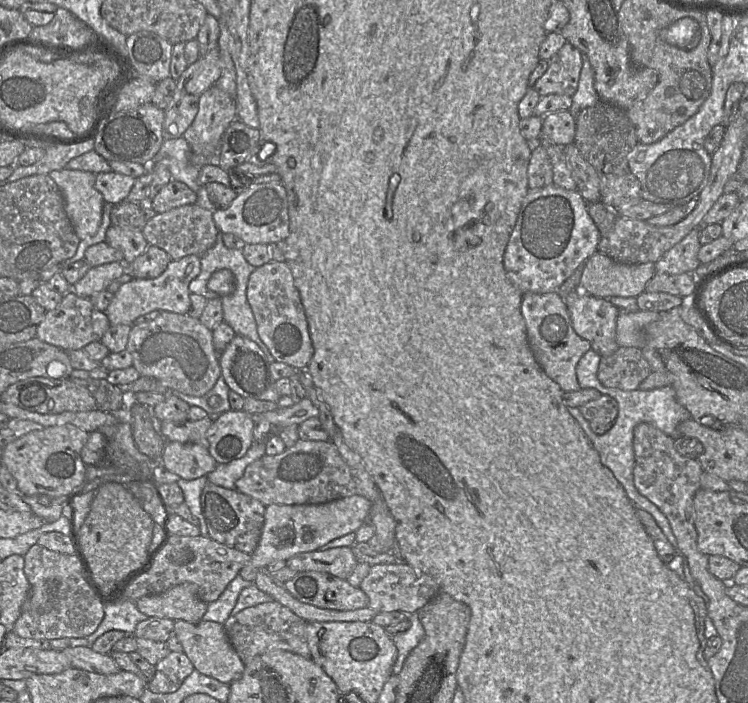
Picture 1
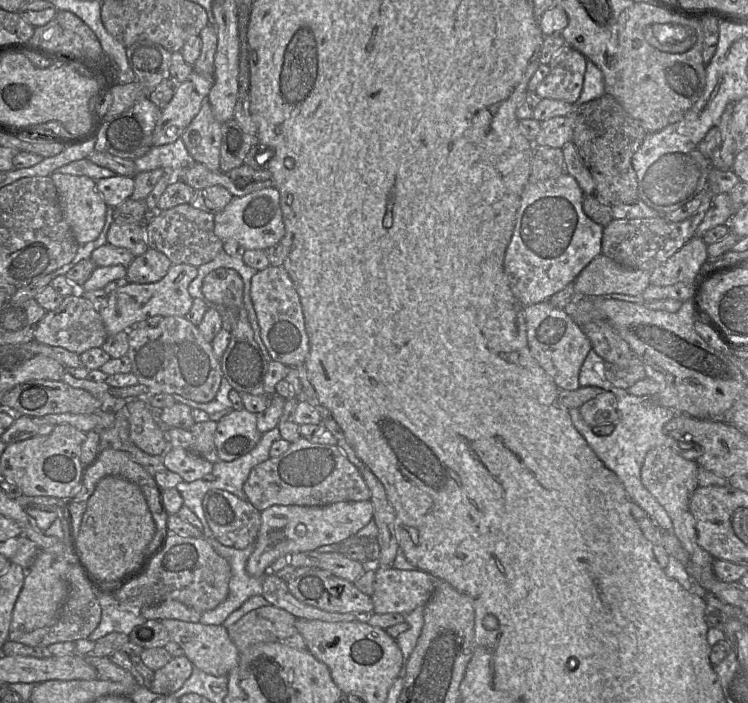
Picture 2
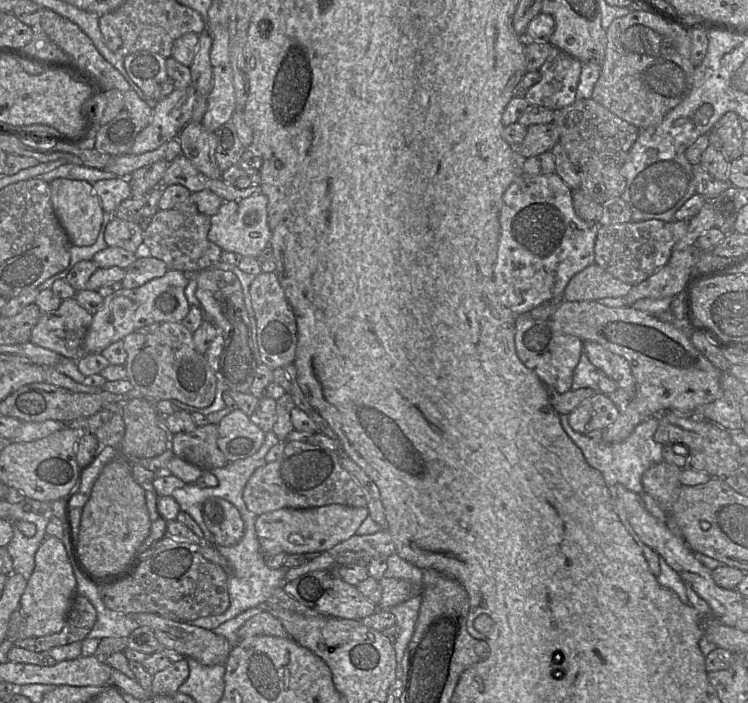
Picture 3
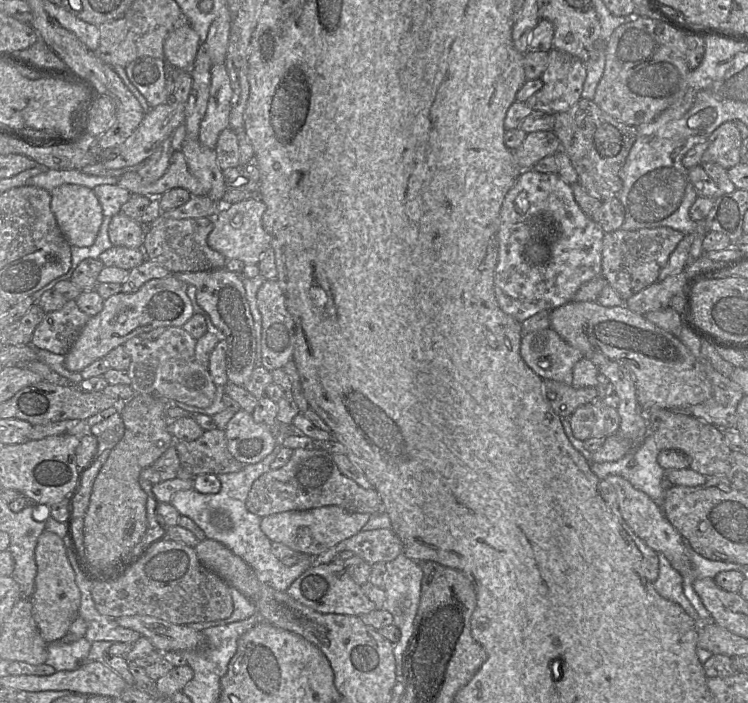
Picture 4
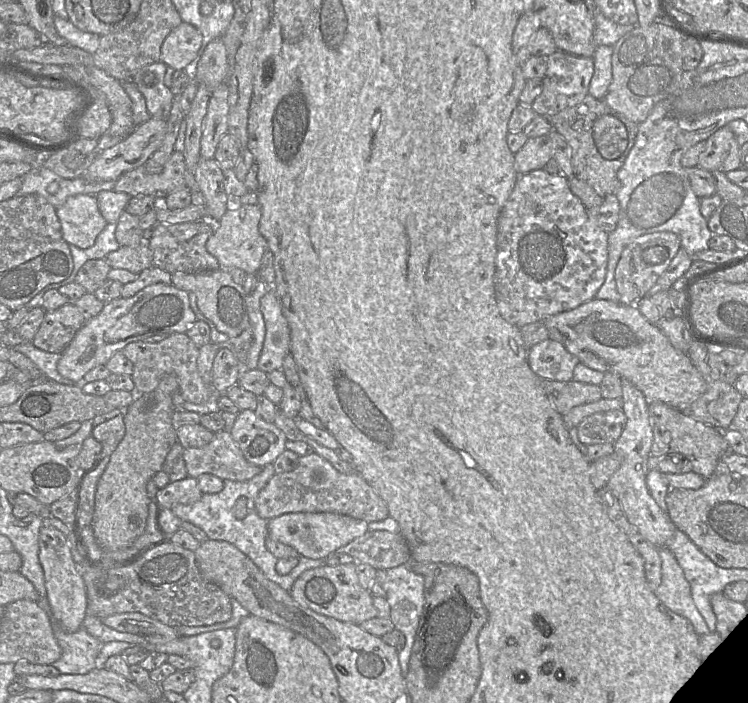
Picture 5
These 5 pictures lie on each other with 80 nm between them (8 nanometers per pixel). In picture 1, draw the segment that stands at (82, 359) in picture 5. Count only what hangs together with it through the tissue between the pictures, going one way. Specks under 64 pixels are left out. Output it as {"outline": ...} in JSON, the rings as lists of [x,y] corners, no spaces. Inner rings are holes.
{"outline":[[[196,255],[185,256],[179,260],[171,260],[166,270],[154,279],[132,278],[122,284],[105,310],[110,325],[130,325],[137,320],[147,320],[145,316],[151,312],[168,311],[187,314],[190,308],[189,284],[201,270],[201,258]]]}

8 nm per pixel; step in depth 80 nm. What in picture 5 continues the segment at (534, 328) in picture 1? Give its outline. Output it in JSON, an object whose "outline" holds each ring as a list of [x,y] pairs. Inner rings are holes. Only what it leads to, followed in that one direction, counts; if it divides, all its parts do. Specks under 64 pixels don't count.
{"outline":[[[546,339],[527,353],[528,364],[540,379],[570,381],[575,365],[580,362],[561,343]]]}

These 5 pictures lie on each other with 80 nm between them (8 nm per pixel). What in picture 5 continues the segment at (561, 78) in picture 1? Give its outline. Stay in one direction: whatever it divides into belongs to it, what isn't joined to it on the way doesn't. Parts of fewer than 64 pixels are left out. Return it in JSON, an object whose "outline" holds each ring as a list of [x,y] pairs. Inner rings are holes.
{"outline":[[[557,49],[547,57],[547,71],[542,79],[542,92],[532,103],[533,111],[540,116],[550,117],[566,108],[578,104],[588,94],[594,73],[592,57],[578,57]]]}

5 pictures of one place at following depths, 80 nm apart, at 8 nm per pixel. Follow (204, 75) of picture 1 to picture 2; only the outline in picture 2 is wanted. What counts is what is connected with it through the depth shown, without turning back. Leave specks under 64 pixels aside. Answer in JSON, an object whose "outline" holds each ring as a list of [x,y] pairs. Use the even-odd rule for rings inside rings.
{"outline":[[[192,71],[189,77],[178,85],[169,104],[161,109],[152,134],[152,145],[161,146],[175,142],[180,138],[199,113],[201,106],[214,84],[213,77]]]}

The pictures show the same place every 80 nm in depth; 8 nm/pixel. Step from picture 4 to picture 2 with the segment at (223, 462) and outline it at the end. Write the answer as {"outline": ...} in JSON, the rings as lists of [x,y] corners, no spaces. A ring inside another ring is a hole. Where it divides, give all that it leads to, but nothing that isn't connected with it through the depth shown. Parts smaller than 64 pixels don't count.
{"outline":[[[195,422],[188,429],[165,428],[170,447],[181,447],[215,464],[220,461],[214,443],[217,422]]]}

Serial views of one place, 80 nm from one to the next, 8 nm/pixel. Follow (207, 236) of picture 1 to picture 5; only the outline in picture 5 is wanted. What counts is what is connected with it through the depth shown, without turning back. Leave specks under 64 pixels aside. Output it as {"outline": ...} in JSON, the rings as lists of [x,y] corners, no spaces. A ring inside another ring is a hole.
{"outline":[[[210,220],[178,224],[157,223],[151,232],[146,232],[145,241],[152,251],[153,265],[170,274],[209,272],[220,269],[218,260],[206,249],[206,242],[213,232],[214,224]]]}

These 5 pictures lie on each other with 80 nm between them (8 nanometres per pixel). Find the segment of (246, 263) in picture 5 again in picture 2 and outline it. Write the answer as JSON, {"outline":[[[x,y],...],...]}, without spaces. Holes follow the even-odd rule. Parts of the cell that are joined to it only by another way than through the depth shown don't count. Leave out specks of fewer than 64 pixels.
{"outline":[[[271,186],[242,197],[233,196],[222,211],[214,214],[214,233],[222,241],[236,240],[246,250],[267,250],[280,244],[285,235],[285,226],[279,191]]]}

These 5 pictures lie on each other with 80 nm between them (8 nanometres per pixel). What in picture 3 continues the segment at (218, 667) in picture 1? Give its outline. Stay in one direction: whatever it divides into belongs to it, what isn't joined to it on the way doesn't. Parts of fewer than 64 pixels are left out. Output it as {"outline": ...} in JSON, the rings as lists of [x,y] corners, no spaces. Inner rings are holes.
{"outline":[[[137,613],[131,616],[140,626],[151,628],[162,647],[173,649],[185,658],[193,658],[206,666],[225,665],[234,646],[224,637],[212,630],[204,629],[189,622],[179,622],[167,619],[155,613]]]}

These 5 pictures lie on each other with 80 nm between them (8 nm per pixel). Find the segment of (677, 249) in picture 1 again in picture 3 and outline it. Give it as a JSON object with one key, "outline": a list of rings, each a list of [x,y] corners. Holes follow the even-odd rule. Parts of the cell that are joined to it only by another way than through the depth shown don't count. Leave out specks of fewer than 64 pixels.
{"outline":[[[696,243],[681,251],[673,249],[665,266],[641,283],[632,286],[625,296],[627,304],[633,304],[643,298],[663,299],[677,296],[701,254],[702,251]]]}

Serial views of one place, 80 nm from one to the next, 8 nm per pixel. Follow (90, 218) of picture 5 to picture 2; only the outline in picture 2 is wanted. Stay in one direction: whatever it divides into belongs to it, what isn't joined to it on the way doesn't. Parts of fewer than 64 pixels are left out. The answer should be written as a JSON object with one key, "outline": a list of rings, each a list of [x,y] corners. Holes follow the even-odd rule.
{"outline":[[[52,173],[49,176],[59,196],[65,219],[78,244],[94,241],[99,236],[108,206],[88,176]]]}

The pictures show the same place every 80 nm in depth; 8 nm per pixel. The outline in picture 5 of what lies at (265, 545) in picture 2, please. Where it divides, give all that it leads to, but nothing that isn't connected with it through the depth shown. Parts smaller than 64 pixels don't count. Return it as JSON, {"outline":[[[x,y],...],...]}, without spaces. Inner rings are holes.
{"outline":[[[332,512],[282,514],[268,520],[267,529],[269,538],[294,548],[300,556],[323,560],[369,531],[366,521]]]}

